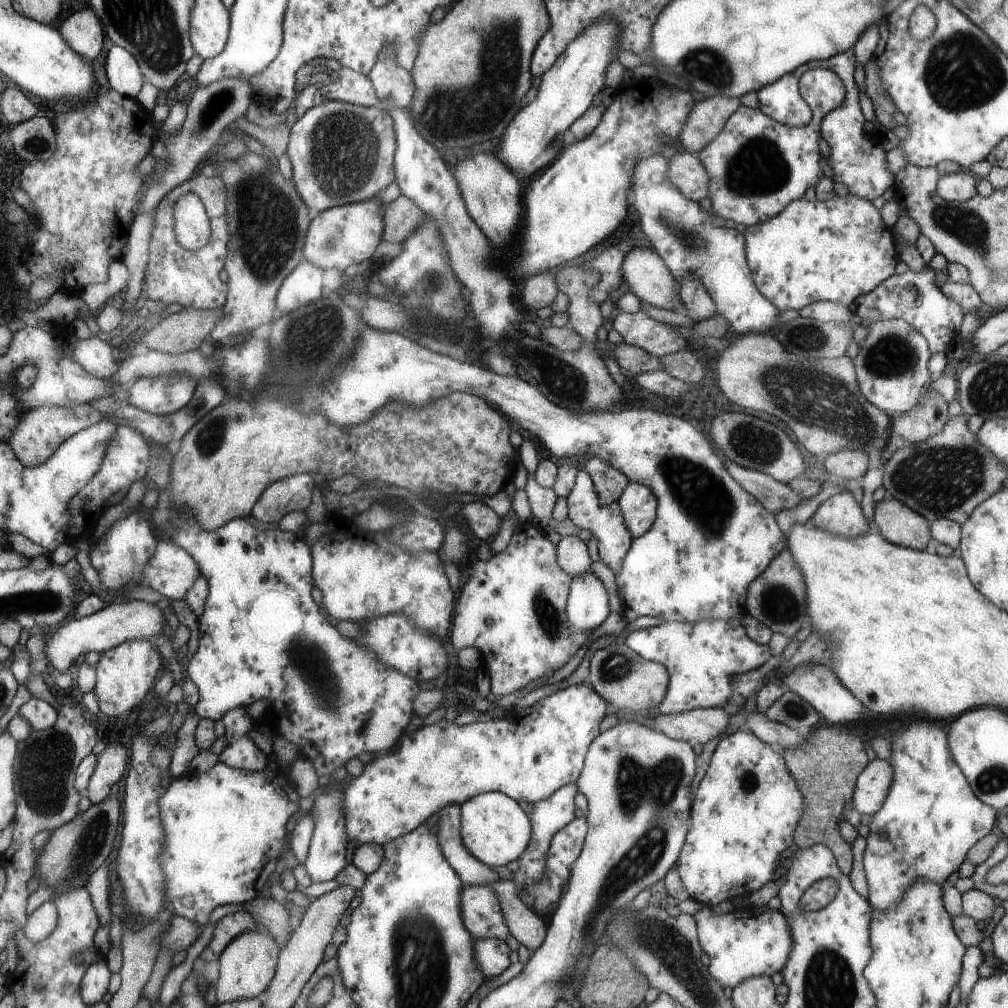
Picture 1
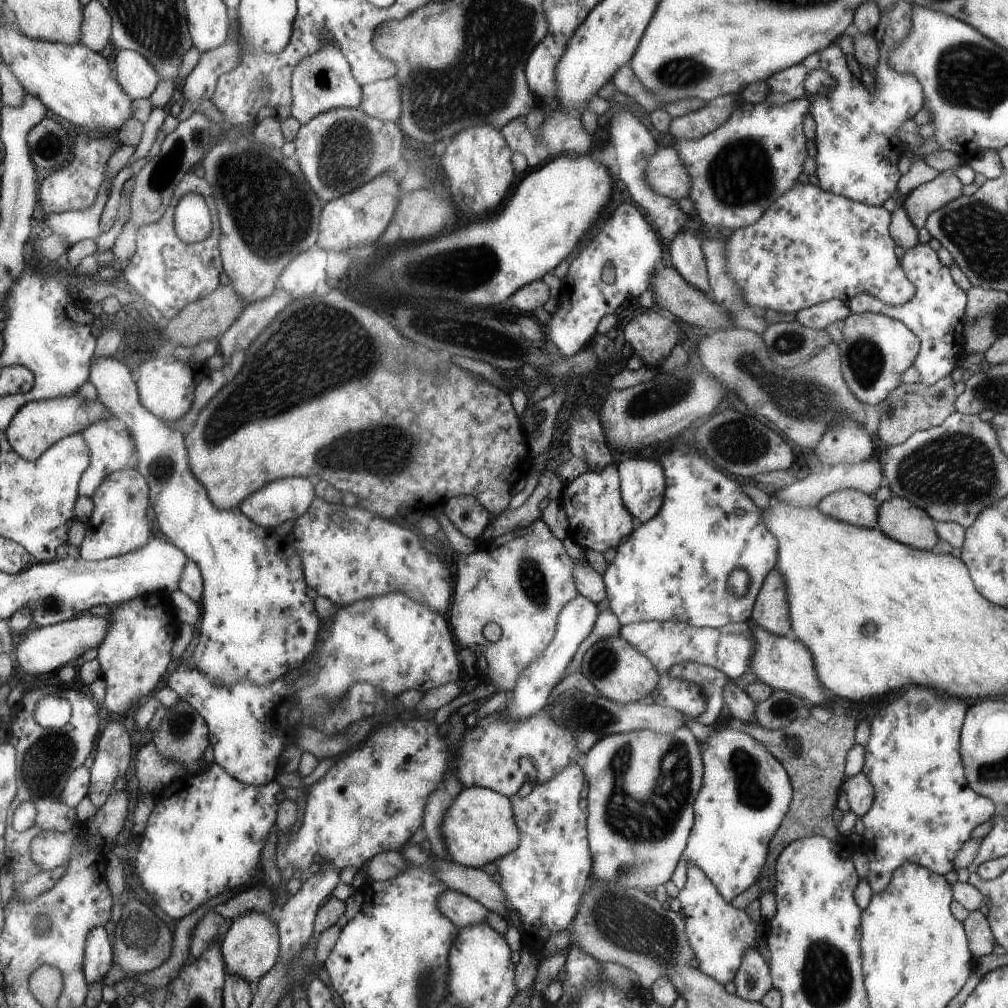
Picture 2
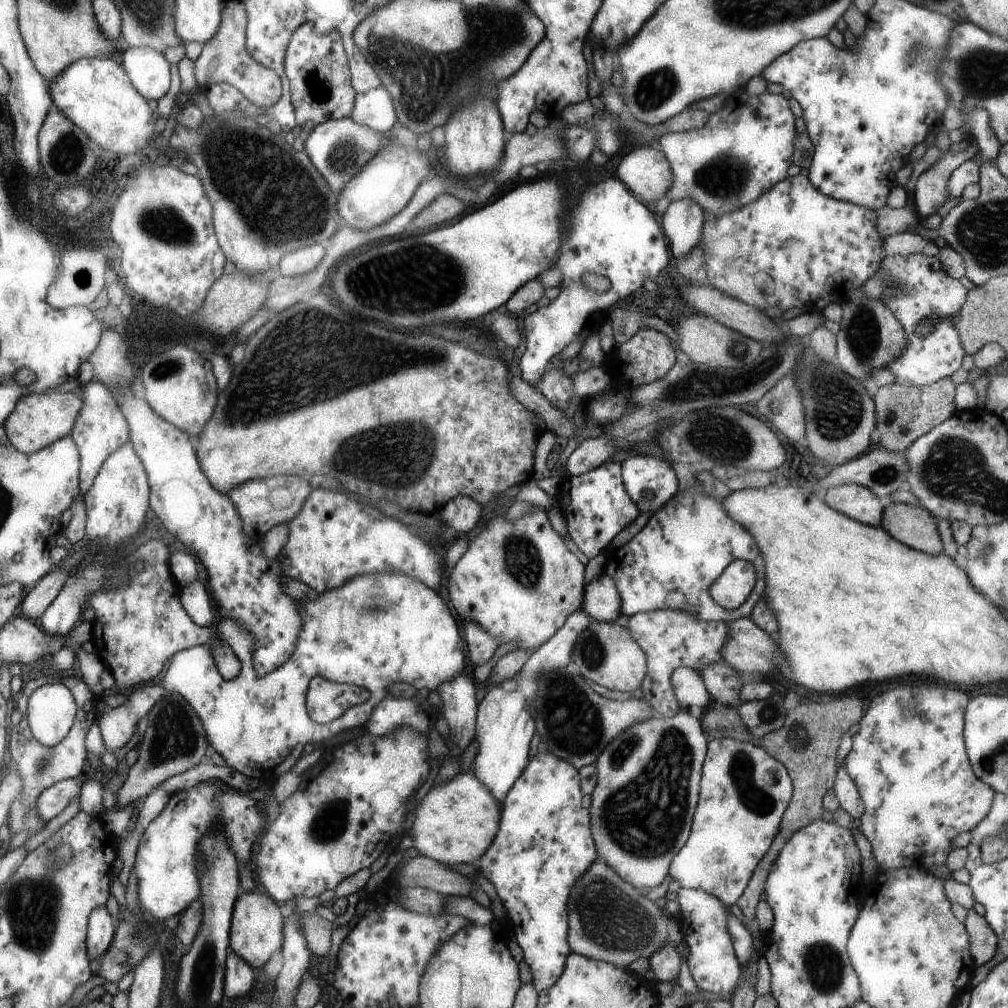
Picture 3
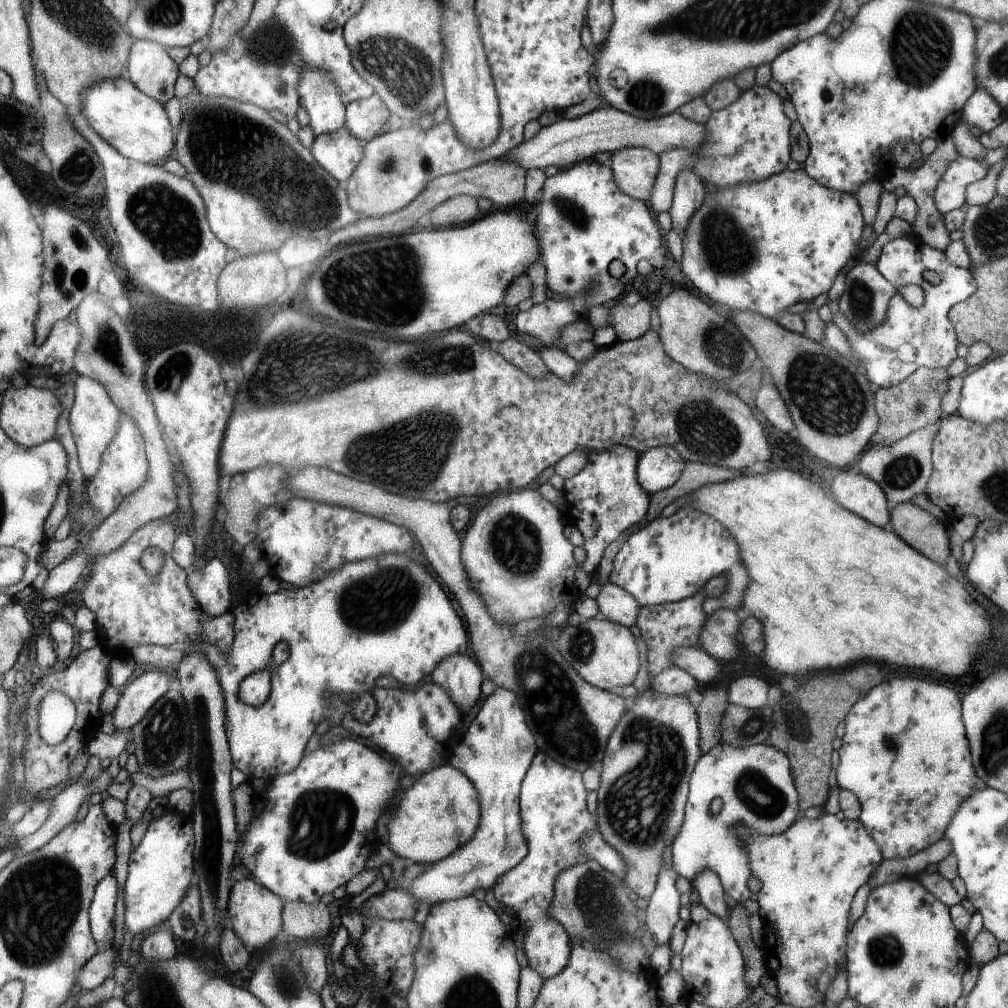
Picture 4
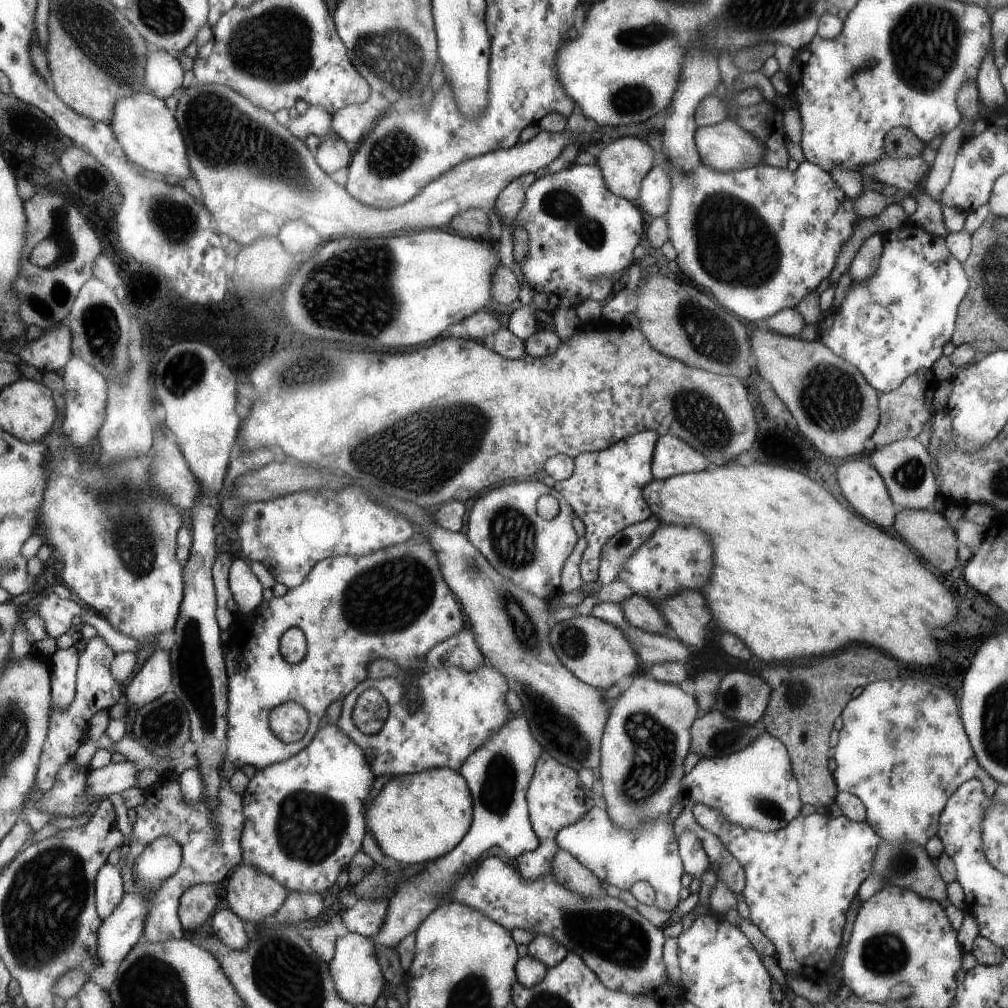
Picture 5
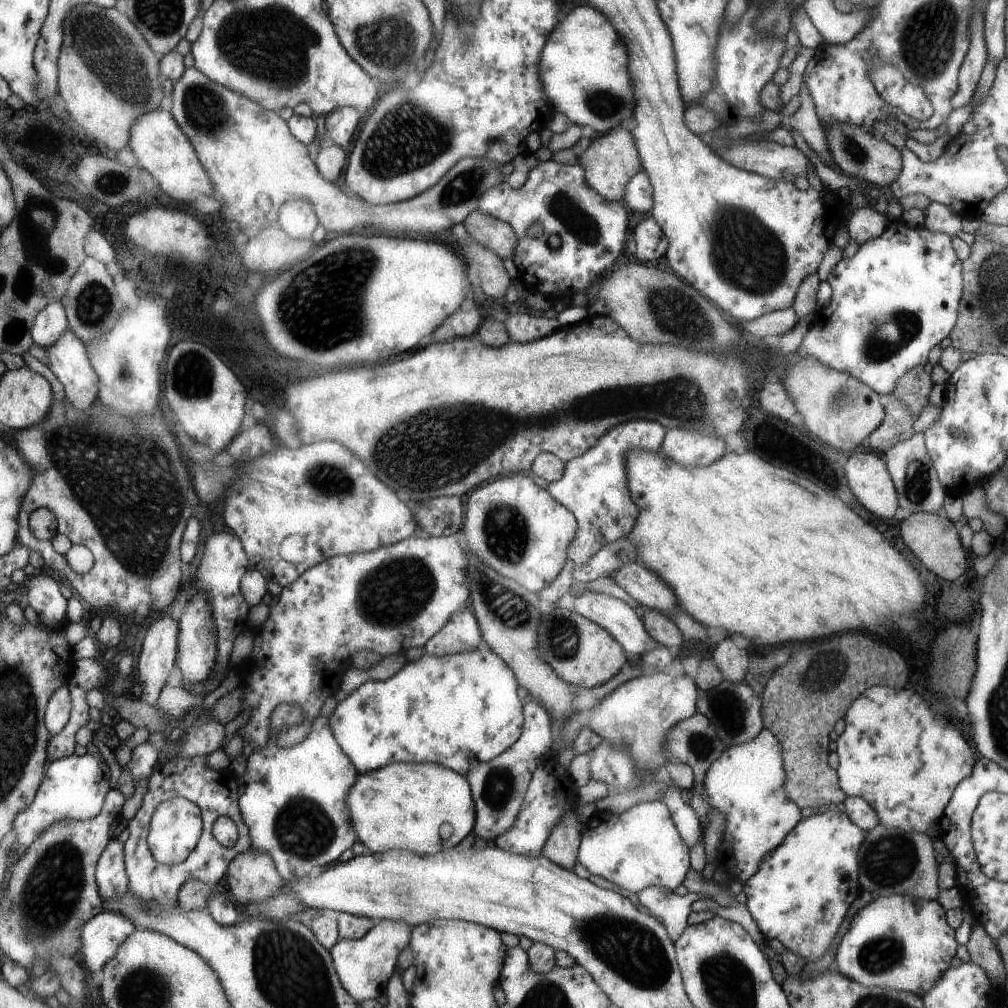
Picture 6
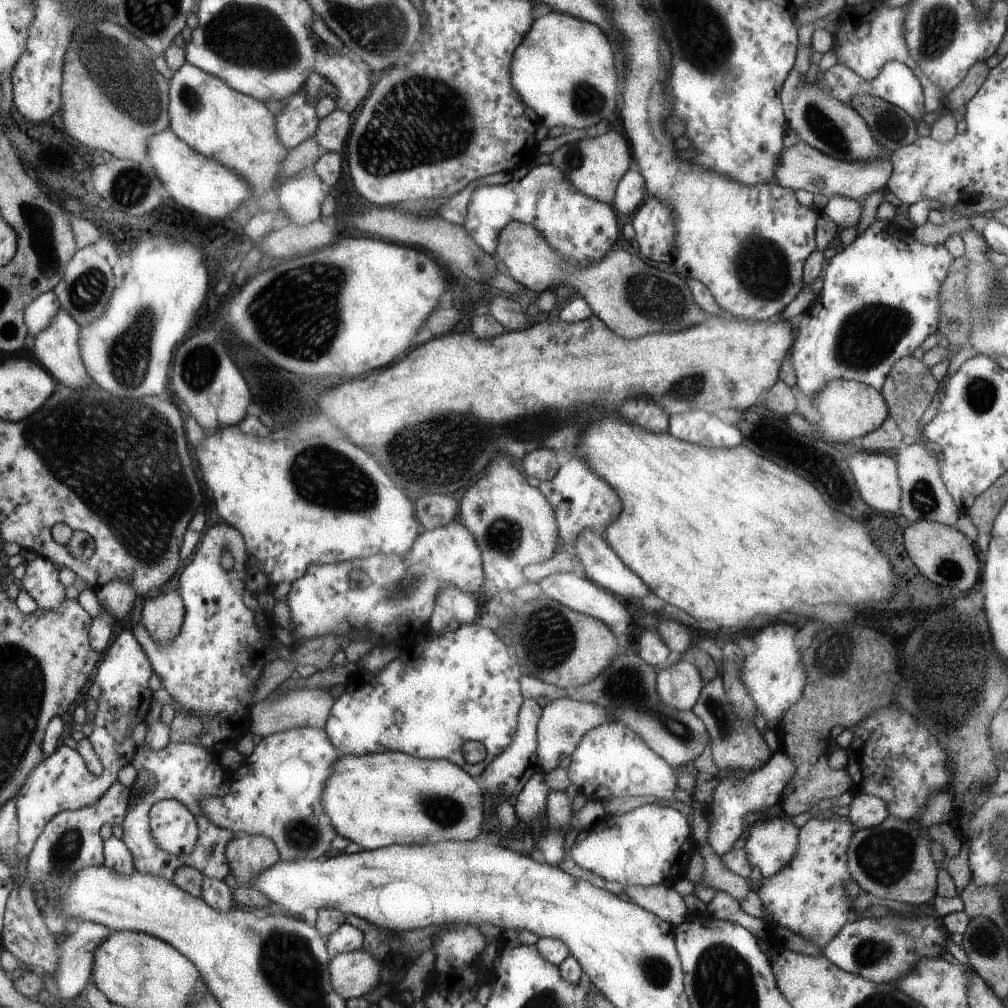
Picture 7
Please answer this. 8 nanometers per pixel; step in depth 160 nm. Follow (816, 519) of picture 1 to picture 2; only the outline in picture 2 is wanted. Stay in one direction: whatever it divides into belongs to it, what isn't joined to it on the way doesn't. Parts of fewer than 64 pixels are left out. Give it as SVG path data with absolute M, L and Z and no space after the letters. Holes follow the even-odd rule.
M839 489L826 494L815 507L838 521L853 526L877 528L878 506L873 502L873 495L855 489Z

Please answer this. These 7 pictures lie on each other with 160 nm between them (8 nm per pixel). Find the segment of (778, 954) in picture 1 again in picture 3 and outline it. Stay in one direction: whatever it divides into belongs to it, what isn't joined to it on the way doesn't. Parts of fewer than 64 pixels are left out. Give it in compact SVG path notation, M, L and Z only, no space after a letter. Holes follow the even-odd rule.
M679 887L674 900L679 904L675 917L681 923L682 940L689 950L686 964L692 979L699 990L726 996L735 988L742 972L727 929L728 908L716 895L701 889Z

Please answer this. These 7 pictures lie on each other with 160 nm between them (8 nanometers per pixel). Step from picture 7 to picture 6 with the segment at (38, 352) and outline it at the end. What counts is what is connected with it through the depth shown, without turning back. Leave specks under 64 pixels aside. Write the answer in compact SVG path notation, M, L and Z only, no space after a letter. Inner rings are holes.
M69 328L66 333L47 349L49 368L65 388L65 398L81 410L89 410L100 394L100 376L93 366L88 353L88 346Z

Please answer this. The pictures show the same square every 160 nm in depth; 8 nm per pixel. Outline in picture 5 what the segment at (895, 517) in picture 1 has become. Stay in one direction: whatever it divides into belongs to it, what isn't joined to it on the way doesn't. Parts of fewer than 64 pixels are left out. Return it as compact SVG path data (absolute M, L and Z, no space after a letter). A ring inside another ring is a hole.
M902 509L897 513L893 527L902 540L913 547L913 550L919 552L921 558L924 558L931 568L949 572L957 562L956 532L953 532L949 525L943 516L939 516L939 513L927 512L925 509Z

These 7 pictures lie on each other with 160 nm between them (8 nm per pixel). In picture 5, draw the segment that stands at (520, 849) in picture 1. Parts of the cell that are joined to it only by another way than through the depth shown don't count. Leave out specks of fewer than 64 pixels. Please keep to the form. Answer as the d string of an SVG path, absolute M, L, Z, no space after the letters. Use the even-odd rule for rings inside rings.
M453 769L393 775L368 804L368 828L381 850L402 867L432 861L459 844L471 828L471 797L468 783Z

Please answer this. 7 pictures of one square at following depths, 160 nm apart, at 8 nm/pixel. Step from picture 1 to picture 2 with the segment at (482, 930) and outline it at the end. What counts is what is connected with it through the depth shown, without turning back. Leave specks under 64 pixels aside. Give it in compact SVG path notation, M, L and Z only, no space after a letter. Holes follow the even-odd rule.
M447 888L437 898L438 909L460 930L486 922L488 910L479 901L461 891Z

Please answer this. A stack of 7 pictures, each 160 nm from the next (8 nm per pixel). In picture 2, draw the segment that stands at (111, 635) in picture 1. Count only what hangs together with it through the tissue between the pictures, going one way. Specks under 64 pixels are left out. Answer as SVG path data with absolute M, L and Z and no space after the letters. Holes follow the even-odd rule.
M83 612L71 620L60 622L23 634L24 638L16 648L16 660L27 674L49 674L69 665L75 658L83 656L91 648L104 644L110 629L110 618Z

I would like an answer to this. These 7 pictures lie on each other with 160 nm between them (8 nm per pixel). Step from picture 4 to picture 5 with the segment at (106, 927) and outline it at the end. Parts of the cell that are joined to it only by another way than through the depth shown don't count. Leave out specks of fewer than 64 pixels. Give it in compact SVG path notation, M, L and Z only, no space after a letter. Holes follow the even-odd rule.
M105 865L96 880L96 903L102 920L119 906L126 893L124 876L118 866Z

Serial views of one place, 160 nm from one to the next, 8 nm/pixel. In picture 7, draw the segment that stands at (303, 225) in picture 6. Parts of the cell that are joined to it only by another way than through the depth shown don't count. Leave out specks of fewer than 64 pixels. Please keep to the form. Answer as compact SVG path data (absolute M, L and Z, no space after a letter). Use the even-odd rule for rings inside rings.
M315 170L292 175L286 179L278 193L281 209L289 214L290 223L299 225L320 220L321 208L327 196L323 192L322 179Z

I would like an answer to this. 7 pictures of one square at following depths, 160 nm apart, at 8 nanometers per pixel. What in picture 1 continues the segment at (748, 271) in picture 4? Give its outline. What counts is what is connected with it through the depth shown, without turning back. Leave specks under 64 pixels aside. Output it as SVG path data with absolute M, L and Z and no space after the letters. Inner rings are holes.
M845 196L830 198L828 201L813 200L808 202L803 197L796 199L790 203L791 206L785 206L785 210L781 210L781 214L777 214L777 218L771 218L769 222L763 221L756 225L745 227L744 233L746 242L746 257L752 273L752 279L760 291L761 295L764 295L766 299L777 311L782 310L799 310L803 309L805 305L815 301L831 301L832 303L847 307L853 312L854 302L861 295L867 294L870 290L875 289L879 282L884 281L887 276L893 274L893 266L897 264L897 258L895 258L895 248L893 248L893 238L891 238L891 232L887 230L887 226L883 224L881 216L879 216L879 209L873 208L873 205L865 199L860 199L856 196Z

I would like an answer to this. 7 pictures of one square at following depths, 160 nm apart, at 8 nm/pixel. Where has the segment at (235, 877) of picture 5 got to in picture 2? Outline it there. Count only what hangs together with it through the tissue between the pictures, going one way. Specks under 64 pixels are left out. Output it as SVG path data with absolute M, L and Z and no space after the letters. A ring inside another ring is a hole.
M251 911L231 922L223 936L222 952L229 974L240 975L249 982L259 982L280 959L280 930L277 921L265 913Z

